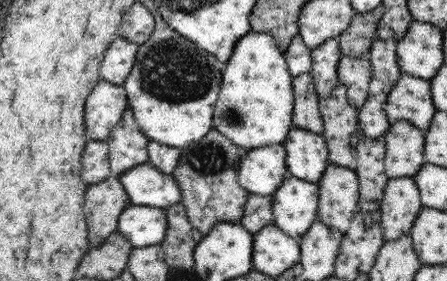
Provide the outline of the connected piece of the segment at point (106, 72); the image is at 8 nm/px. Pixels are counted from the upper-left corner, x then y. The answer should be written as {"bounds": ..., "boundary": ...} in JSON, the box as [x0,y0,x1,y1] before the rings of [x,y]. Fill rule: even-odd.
{"bounds":[100,35,139,86],"boundary":[[[118,35],[105,51],[100,65],[103,80],[115,86],[124,86],[133,71],[139,46]]]}

